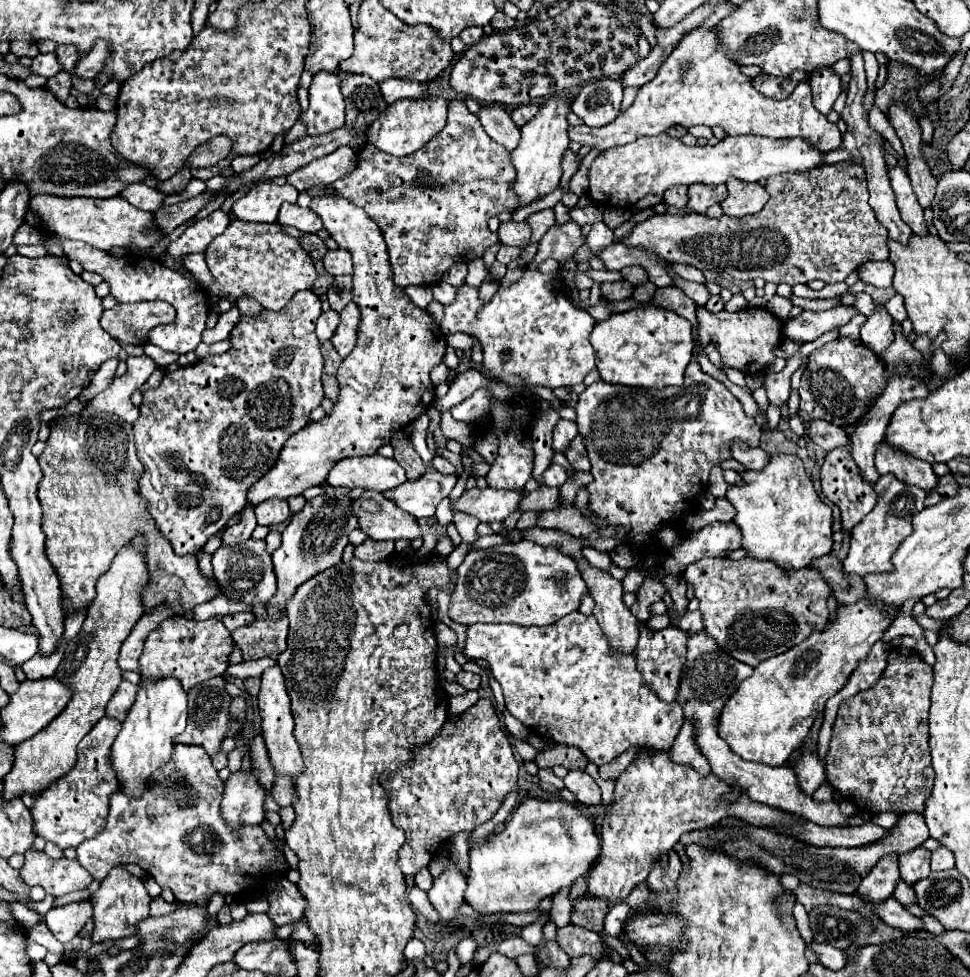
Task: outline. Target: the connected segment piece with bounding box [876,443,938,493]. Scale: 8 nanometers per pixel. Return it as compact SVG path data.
M880 443L878 451L876 451L876 469L880 475L892 473L902 483L916 485L916 487L924 489L926 493L934 491L936 483L938 483L938 475L932 471L930 463L910 457L898 449L892 449L886 443Z

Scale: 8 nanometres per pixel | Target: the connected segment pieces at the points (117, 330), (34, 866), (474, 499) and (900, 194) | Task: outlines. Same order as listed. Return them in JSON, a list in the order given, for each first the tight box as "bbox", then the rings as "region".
[{"bbox":[100,301,176,345],"region":[[[166,301],[118,303],[114,309],[102,313],[100,325],[120,343],[144,345],[152,327],[172,323],[174,317],[176,309]]]},{"bbox":[20,851,92,897],"region":[[[28,851],[26,863],[20,869],[22,879],[32,887],[40,885],[48,895],[60,897],[72,891],[86,889],[92,883],[92,875],[76,861],[76,859],[58,859],[52,861],[44,855],[44,851]]]},{"bbox":[452,487,522,523],"region":[[[492,487],[486,489],[468,489],[460,499],[452,503],[452,511],[460,511],[476,517],[480,523],[504,521],[522,501],[516,491],[496,491]]]},{"bbox":[888,165,928,237],"region":[[[896,165],[896,167],[888,167],[888,177],[896,195],[896,205],[900,209],[900,215],[904,219],[904,223],[920,237],[928,235],[928,225],[924,221],[924,211],[918,205],[918,199],[910,187],[910,179],[906,175],[906,171]]]}]

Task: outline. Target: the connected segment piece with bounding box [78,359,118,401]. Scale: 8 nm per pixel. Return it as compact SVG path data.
M110 359L110 361L106 361L106 363L102 363L100 369L94 373L90 387L86 387L86 391L80 393L78 399L80 399L80 401L90 401L96 393L104 391L104 389L114 381L116 367L118 367L118 359Z

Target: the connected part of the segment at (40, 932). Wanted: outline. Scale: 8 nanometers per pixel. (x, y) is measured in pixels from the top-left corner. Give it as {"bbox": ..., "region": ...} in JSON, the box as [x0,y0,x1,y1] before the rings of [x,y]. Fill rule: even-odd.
{"bbox":[30,925,64,955],"region":[[[34,925],[32,931],[30,931],[30,939],[36,941],[36,943],[40,943],[40,945],[44,945],[48,951],[52,951],[56,955],[62,955],[64,953],[62,943],[54,939],[54,935],[48,931],[46,925]]]}

